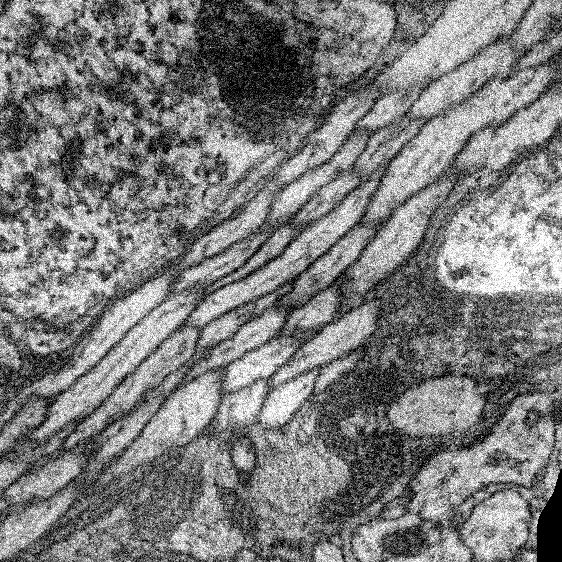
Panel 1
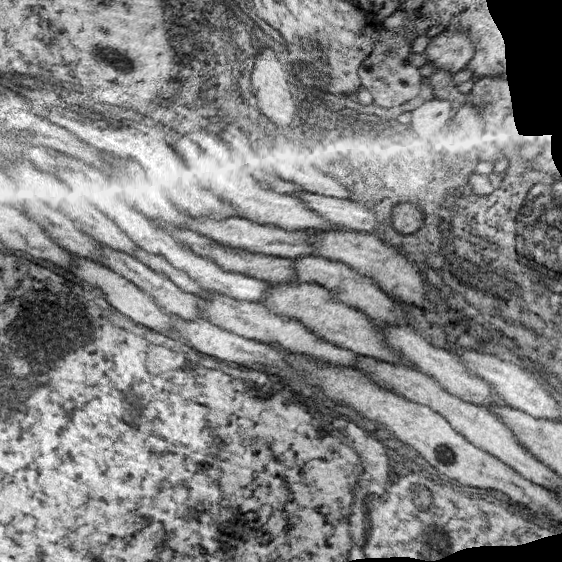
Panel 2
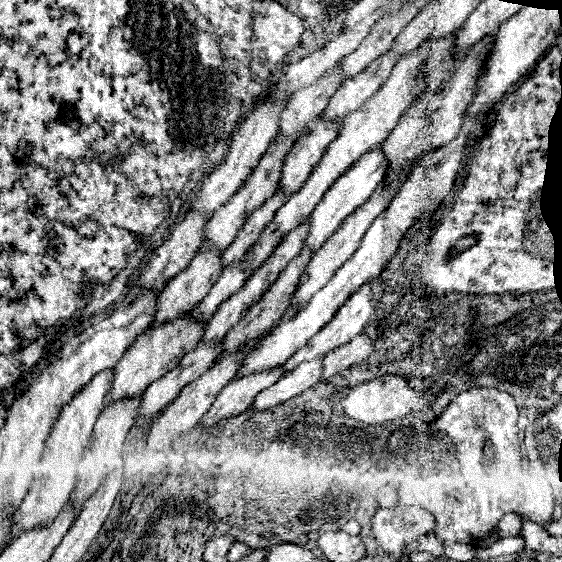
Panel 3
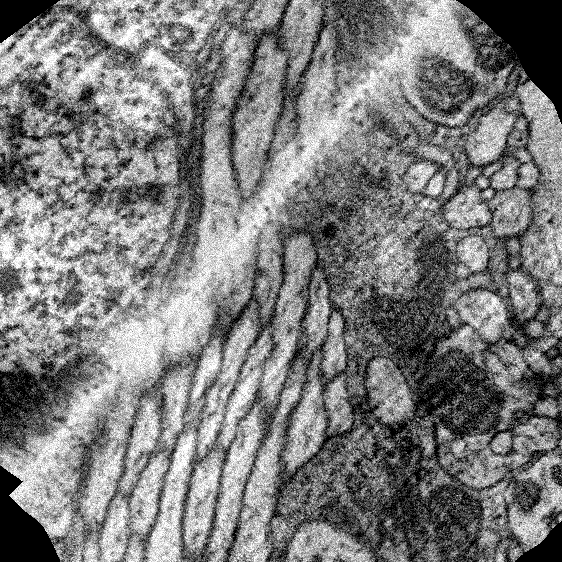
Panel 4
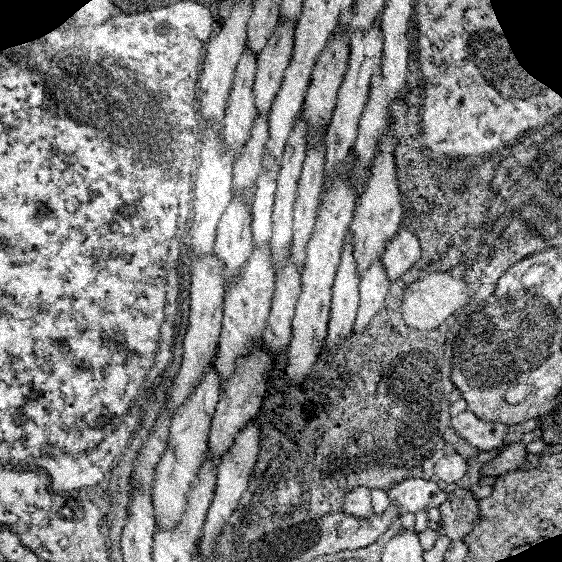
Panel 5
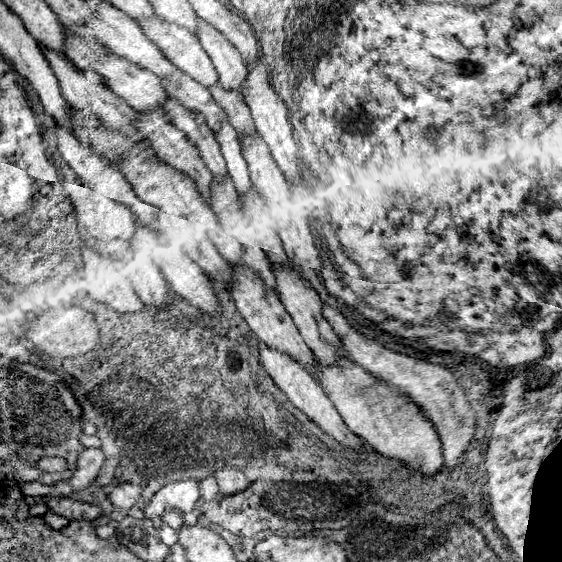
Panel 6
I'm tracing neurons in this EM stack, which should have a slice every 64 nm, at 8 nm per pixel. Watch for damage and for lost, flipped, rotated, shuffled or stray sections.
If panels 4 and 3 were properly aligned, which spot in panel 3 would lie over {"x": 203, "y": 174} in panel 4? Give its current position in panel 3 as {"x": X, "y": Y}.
{"x": 89, "y": 334}

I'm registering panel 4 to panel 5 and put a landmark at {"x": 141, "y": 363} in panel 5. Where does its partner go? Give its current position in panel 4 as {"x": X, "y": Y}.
{"x": 169, "y": 186}

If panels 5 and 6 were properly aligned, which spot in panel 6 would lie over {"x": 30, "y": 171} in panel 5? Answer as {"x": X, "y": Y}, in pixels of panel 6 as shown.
{"x": 423, "y": 46}

